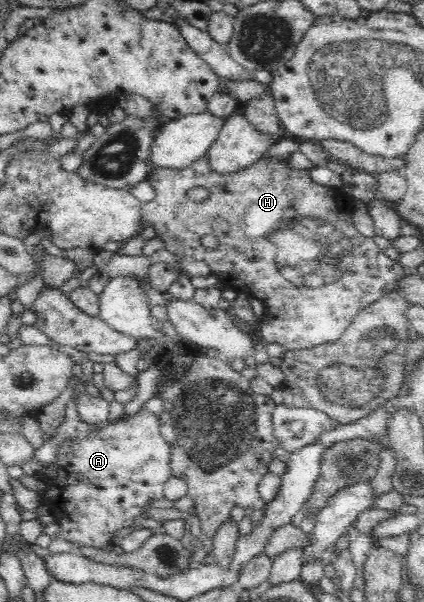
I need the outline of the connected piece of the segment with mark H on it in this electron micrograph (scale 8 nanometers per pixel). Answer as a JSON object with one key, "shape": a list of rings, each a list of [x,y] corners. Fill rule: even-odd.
{"shape":[[[205,155],[183,169],[152,168],[148,180],[155,190],[156,197],[151,202],[146,202],[146,204],[144,203],[141,206],[142,221],[156,229],[156,238],[165,243],[170,253],[176,256],[186,255],[187,257],[203,261],[211,269],[211,273],[216,275],[226,288],[232,288],[237,292],[244,292],[247,296],[261,300],[266,311],[260,320],[256,333],[260,334],[268,343],[280,344],[286,350],[298,351],[337,342],[344,335],[344,331],[350,324],[352,317],[356,316],[359,310],[376,302],[381,295],[395,291],[396,286],[407,274],[406,269],[399,264],[398,260],[394,261],[392,258],[388,258],[372,240],[364,238],[364,236],[358,233],[352,221],[352,212],[356,201],[351,194],[343,191],[341,187],[327,187],[314,182],[309,175],[309,169],[291,170],[288,166],[287,158],[278,158],[278,160],[262,158],[242,170],[222,174],[214,172],[209,167],[209,158]],[[195,186],[203,186],[210,190],[211,194],[209,198],[201,202],[192,202],[192,200],[189,200],[186,192]],[[204,235],[213,235],[216,237],[218,239],[218,248],[214,248],[214,250],[204,248],[202,242],[200,242]]]}

